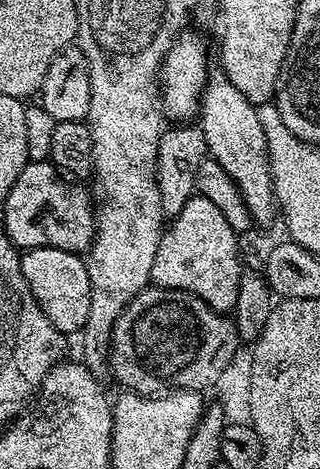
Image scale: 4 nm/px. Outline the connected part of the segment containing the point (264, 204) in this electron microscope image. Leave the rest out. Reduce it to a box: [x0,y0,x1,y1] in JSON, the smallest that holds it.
[199,68,275,227]

